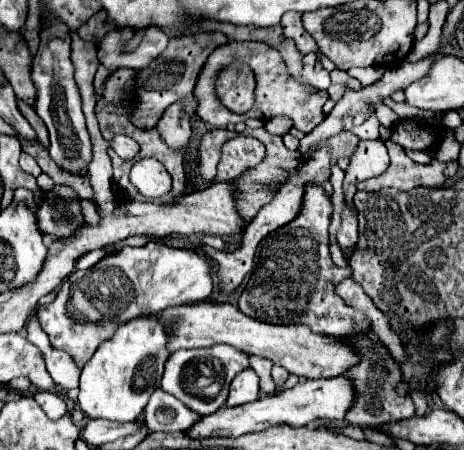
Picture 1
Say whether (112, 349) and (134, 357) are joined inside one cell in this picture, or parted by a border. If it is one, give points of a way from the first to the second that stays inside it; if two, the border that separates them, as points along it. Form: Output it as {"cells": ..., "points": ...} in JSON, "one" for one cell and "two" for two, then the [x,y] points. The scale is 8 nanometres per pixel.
{"cells":"one","points":[[123,349]]}

